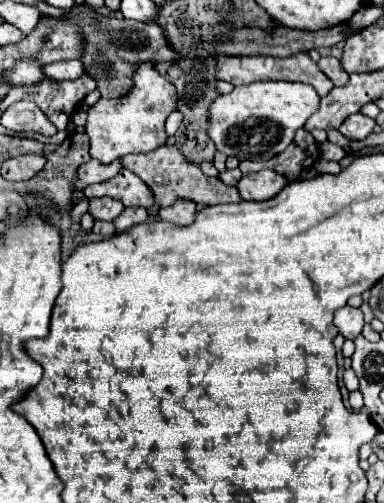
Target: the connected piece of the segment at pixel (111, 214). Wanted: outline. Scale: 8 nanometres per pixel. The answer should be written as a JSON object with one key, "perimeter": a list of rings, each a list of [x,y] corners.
{"perimeter":[[[92,197],[90,199],[90,215],[100,221],[114,221],[124,211],[124,205],[112,197]]]}

